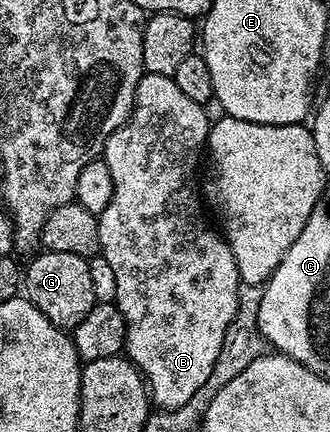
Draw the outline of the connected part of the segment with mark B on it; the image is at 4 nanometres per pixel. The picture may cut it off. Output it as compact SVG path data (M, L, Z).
M144 73L135 88L133 113L130 114L129 121L124 122L105 141L103 160L107 164L107 168L111 168L113 195L111 196L111 204L107 204L107 208L103 208L103 212L97 220L99 224L99 244L101 245L100 257L105 258L107 264L111 264L111 269L115 272L116 303L119 312L123 312L125 317L124 353L129 361L134 362L137 369L141 371L149 388L152 405L158 411L174 410L183 404L187 404L187 400L191 400L191 396L195 396L195 392L199 392L199 388L203 388L203 384L207 384L207 376L211 376L211 368L215 368L215 360L219 360L219 352L223 348L227 328L231 324L231 320L235 320L237 292L243 285L239 276L239 268L235 264L235 256L231 252L228 242L216 229L213 229L214 231L208 230L201 223L205 218L206 211L203 209L203 202L199 197L199 178L198 175L197 178L193 175L193 169L197 165L199 165L198 167L202 165L203 151L206 149L209 137L211 118L208 118L205 113L207 113L206 107L195 104L195 100L187 100L186 94L179 89L179 84L175 84L172 76Z

